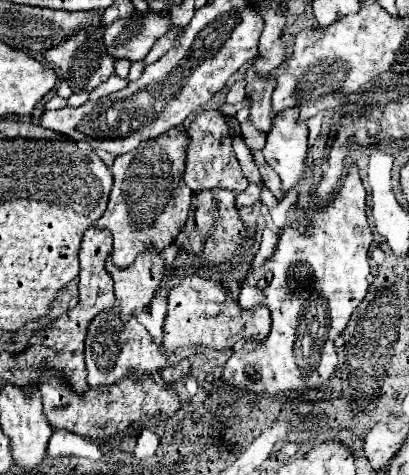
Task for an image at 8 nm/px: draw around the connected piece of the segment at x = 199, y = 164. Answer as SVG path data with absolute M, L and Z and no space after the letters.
M206 110L198 112L192 122L184 126L186 136L190 138L192 144L186 148L186 168L184 168L184 182L194 190L204 190L204 188L228 188L234 194L240 194L246 190L248 180L244 178L242 170L236 162L234 150L232 150L232 140L228 138L228 128L224 122L224 116L218 110Z

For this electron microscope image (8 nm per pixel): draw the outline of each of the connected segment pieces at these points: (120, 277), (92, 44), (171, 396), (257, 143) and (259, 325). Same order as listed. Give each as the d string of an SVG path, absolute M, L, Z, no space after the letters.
M144 252L142 256L136 258L136 262L130 268L116 268L108 258L106 270L114 280L114 294L116 294L116 300L118 300L120 320L128 322L132 316L144 312L150 306L154 294L158 292L160 282L164 278L164 258L160 254L156 254L156 252Z
M102 28L96 30L94 34L86 34L82 30L76 32L64 44L44 52L44 60L58 70L60 78L66 80L74 92L82 92L82 90L90 92L90 90L94 90L98 84L106 82L114 74L114 58L108 56L108 52L104 52Z
M42 370L40 392L42 392L44 416L54 430L68 430L72 434L92 438L92 440L104 440L108 436L124 432L132 424L140 424L150 418L168 420L180 408L178 394L168 386L156 384L154 378L140 380L140 382L134 382L132 378L124 378L114 386L88 388L88 392L76 394L70 386L62 384L62 380L56 374Z
M248 120L246 124L242 124L240 130L242 130L244 142L246 142L246 146L248 146L250 150L262 150L262 148L264 148L264 144L266 144L266 136L260 134L260 130L256 130L256 128L250 124L250 120Z
M184 278L168 296L168 312L164 320L164 348L176 350L184 346L204 346L212 350L234 348L242 342L264 342L270 332L270 312L262 306L242 310L232 294L220 282L204 278Z

